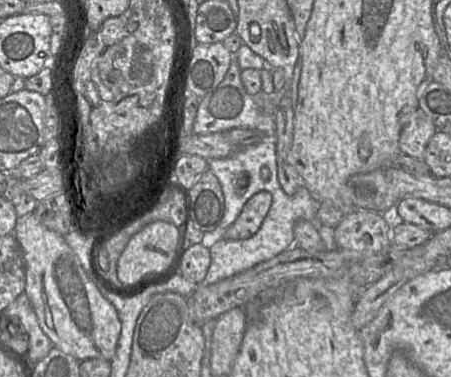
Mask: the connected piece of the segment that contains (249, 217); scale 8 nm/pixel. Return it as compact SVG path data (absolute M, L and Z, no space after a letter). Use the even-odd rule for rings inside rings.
M261 191L253 195L243 207L235 222L225 231L223 238L242 240L253 236L260 228L271 206L269 192Z

